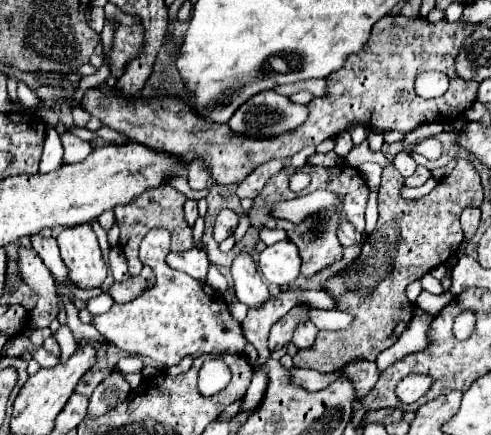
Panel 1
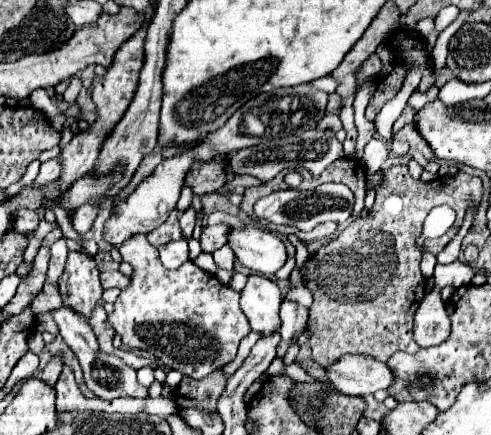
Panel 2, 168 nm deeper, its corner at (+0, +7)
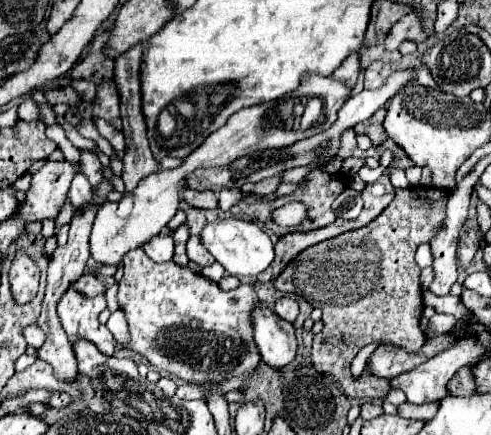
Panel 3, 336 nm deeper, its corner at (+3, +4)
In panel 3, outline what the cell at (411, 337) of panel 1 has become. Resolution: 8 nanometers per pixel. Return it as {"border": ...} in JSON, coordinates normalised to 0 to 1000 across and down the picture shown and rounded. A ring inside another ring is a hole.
{"border":[[[882,724],[878,729],[878,752],[866,761],[866,770],[878,770],[878,766],[914,766],[927,743],[931,743],[931,733],[923,724]]]}

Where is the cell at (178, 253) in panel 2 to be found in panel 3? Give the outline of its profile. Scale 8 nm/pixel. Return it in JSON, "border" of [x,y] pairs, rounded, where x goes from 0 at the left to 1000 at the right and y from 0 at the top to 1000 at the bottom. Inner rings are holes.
{"border":[[[324,536],[312,549],[303,549],[303,559],[291,559],[287,572],[303,586],[303,595],[316,595],[320,605],[348,600],[348,591],[352,591],[352,545],[340,540],[340,536]]]}

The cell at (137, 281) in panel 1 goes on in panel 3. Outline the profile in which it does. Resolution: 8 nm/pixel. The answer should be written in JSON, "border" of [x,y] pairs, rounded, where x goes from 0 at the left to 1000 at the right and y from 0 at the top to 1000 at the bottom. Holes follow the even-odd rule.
{"border":[[[173,628],[169,637],[161,637],[149,651],[149,664],[161,669],[165,678],[173,678],[173,683],[193,683],[193,678],[214,674],[214,660],[202,651],[202,641],[193,632],[181,632],[181,628]]]}

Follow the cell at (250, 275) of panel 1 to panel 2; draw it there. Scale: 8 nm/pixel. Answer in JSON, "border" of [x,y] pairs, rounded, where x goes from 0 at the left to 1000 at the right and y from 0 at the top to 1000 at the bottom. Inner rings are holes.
{"border":[[[521,630],[505,634],[505,648],[493,667],[489,703],[517,763],[530,763],[534,772],[566,763],[570,694],[574,694],[574,680],[562,648]]]}

